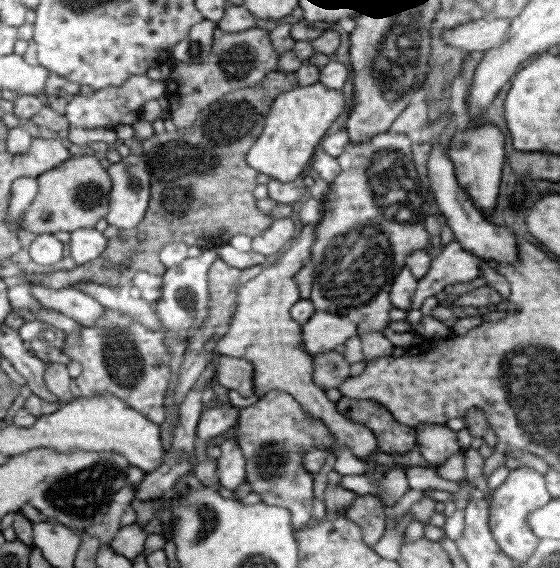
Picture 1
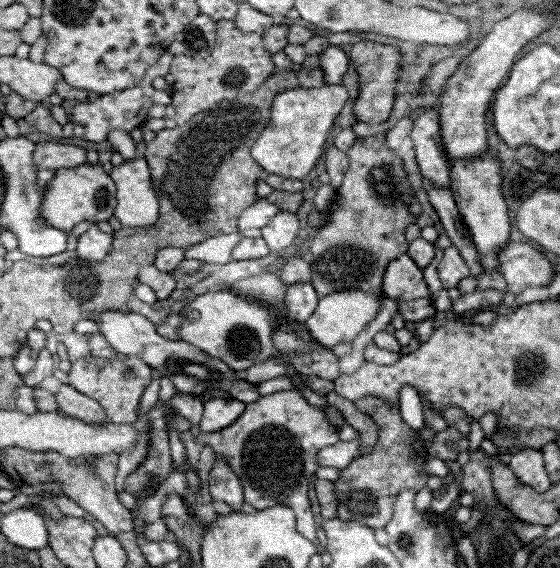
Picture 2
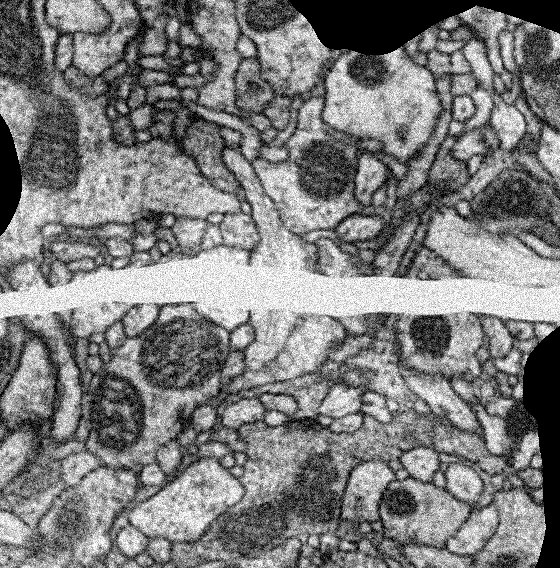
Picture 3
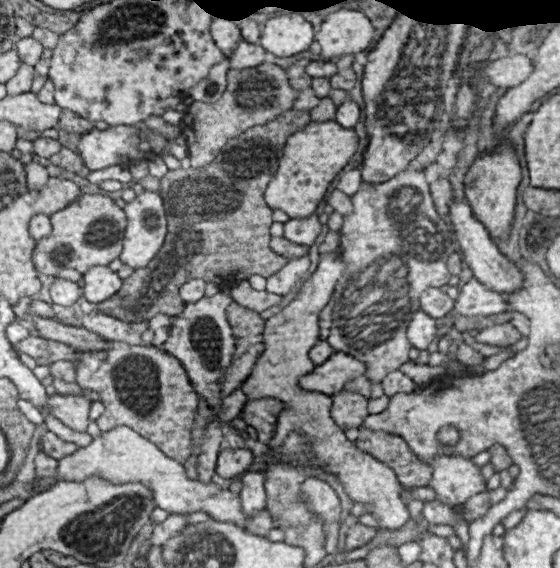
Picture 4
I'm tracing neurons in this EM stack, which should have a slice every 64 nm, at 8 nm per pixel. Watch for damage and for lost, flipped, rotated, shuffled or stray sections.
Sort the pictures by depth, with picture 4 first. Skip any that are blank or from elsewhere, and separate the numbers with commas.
4, 1, 3, 2

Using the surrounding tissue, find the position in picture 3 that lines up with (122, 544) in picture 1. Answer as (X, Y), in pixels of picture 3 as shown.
(492, 134)

